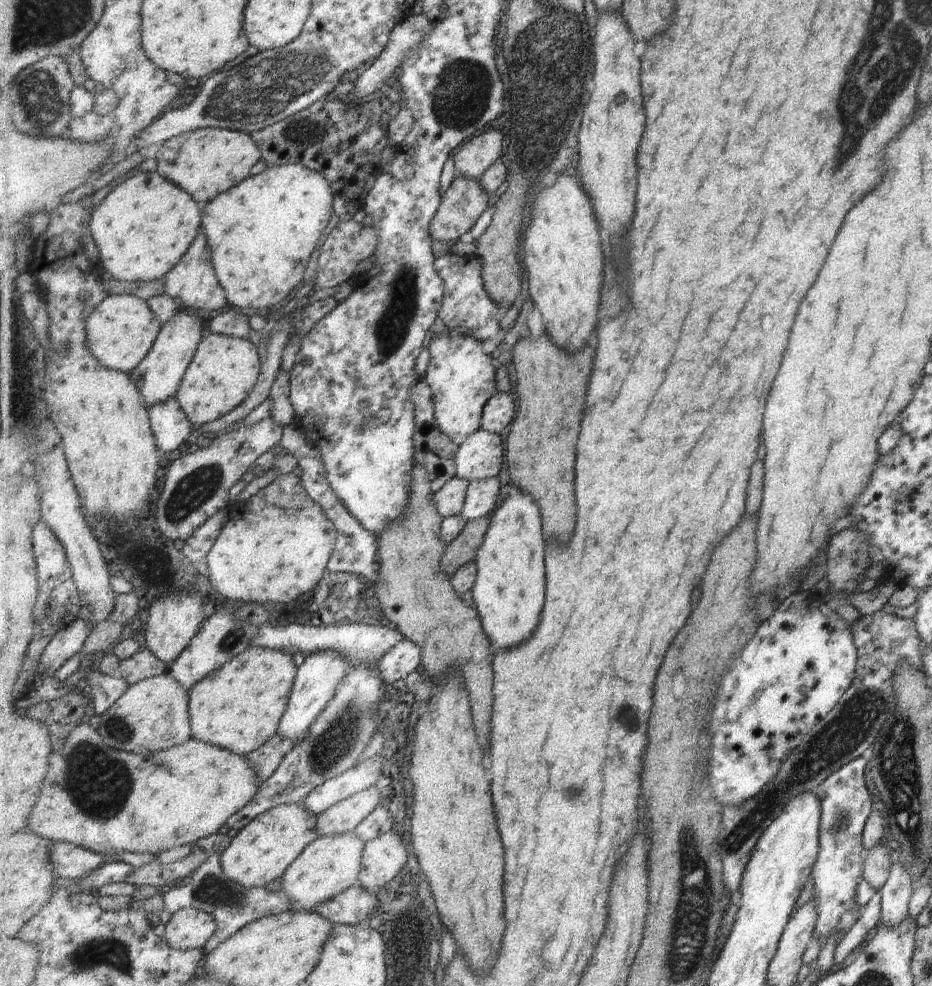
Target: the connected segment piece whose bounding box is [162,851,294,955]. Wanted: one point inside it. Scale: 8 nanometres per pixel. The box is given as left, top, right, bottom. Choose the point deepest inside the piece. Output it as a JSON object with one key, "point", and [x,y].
{"point":[209,889]}

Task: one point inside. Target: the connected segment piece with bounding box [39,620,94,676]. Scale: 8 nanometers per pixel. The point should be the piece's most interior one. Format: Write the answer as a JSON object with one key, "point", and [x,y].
{"point":[68,643]}

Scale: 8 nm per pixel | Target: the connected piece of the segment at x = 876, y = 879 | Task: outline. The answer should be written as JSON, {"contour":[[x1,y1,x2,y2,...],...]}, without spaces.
{"contour":[[880,842,869,850,863,850,863,853,860,878,867,882,873,893,878,892,889,875,890,858,888,857,888,850]]}

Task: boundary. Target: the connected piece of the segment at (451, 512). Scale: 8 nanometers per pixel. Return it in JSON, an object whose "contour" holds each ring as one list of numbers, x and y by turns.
{"contour":[[457,476,451,479,441,491,435,493,434,501,443,518,462,514,469,487,470,481]]}

